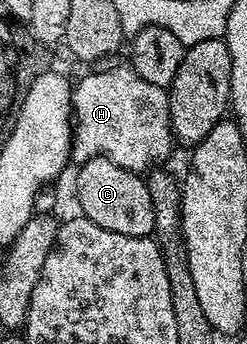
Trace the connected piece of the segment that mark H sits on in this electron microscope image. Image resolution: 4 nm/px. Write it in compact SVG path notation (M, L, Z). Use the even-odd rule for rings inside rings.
M129 65L114 66L111 70L98 70L95 74L86 74L72 90L72 158L75 163L81 164L93 158L107 158L112 164L120 164L120 168L128 168L134 174L145 175L151 168L157 167L170 154L170 149L176 146L176 139L170 126L170 95L165 89L156 84L148 84Z

